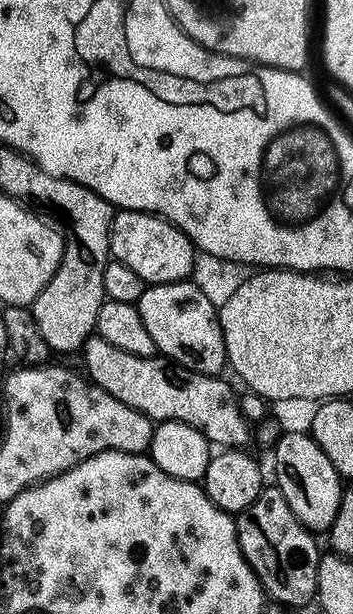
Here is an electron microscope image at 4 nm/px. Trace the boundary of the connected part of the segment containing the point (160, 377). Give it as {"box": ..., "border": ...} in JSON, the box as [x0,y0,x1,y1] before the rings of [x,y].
{"box":[81,335,252,447],"border":[[[97,335],[88,338],[82,346],[81,357],[86,364],[85,376],[97,388],[112,395],[112,399],[120,399],[120,403],[140,411],[155,423],[188,423],[199,429],[214,447],[242,447],[246,440],[251,440],[252,429],[241,413],[239,398],[230,390],[228,382],[221,381],[221,376],[197,373],[161,355],[131,355],[128,351],[120,351],[120,347],[112,347],[108,339]]]}

